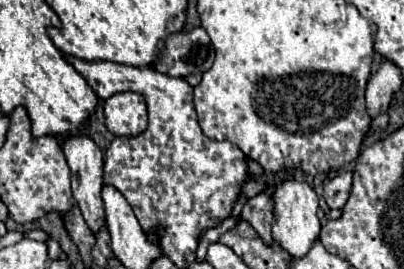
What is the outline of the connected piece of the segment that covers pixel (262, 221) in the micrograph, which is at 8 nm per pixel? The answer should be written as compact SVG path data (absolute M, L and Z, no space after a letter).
M261 193L253 199L247 201L247 205L241 211L241 217L247 219L255 231L259 233L259 237L263 239L265 245L273 243L271 237L271 219L273 219L273 207L271 207L271 199L267 193Z

